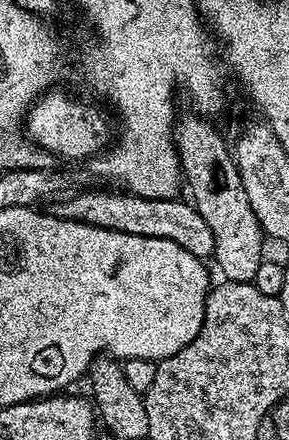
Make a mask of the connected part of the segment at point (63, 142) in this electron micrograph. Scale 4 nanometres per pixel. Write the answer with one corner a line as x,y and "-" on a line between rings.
50,89
29,108
23,127
28,138
38,147
54,157
62,155
65,159
85,159
96,157
106,150
111,143
109,123
97,107
89,103
80,103
77,99
68,99
58,89

